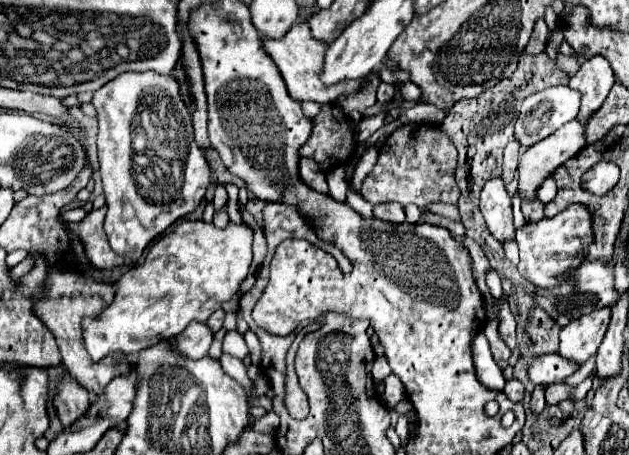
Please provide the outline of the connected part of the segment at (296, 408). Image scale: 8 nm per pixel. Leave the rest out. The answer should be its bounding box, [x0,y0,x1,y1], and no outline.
[284,329,308,419]

